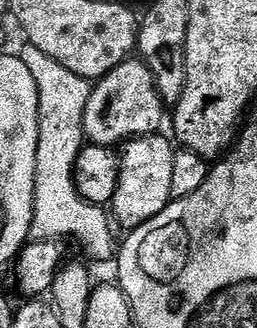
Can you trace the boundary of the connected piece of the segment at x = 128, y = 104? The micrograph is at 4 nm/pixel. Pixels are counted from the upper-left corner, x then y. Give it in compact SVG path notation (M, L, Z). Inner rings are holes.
M129 59L92 85L92 94L85 107L84 135L93 145L116 147L134 137L159 134L163 121L165 124L166 106L151 71L143 60Z

